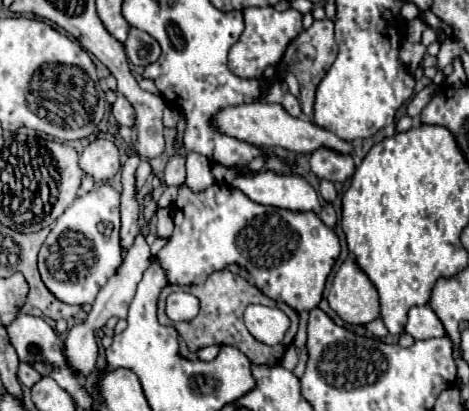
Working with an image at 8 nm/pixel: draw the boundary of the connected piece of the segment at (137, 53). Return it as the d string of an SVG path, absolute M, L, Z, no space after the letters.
M131 29L129 37L125 41L125 53L135 65L145 67L159 59L161 47L149 33L145 33L141 29Z

